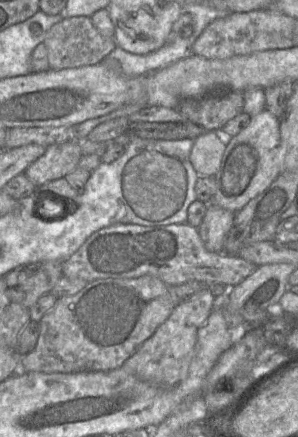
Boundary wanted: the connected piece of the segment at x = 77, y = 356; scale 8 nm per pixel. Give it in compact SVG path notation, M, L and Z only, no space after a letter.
M151 275L135 278L105 278L88 284L79 292L60 297L39 323L39 336L35 348L21 356L19 371L44 373L72 373L81 371L110 371L122 367L124 362L170 316L175 303L170 287Z

